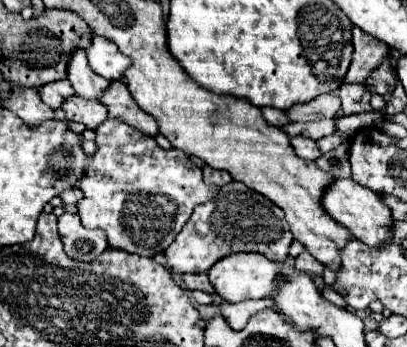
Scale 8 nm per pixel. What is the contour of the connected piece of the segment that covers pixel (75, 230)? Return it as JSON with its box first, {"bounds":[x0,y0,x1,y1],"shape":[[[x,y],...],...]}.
{"bounds":[59,213,109,263],"shape":[[[63,213],[59,217],[59,237],[63,241],[65,253],[71,259],[83,263],[95,261],[109,247],[107,239],[103,237],[103,231],[85,229],[79,217],[73,213]]]}

